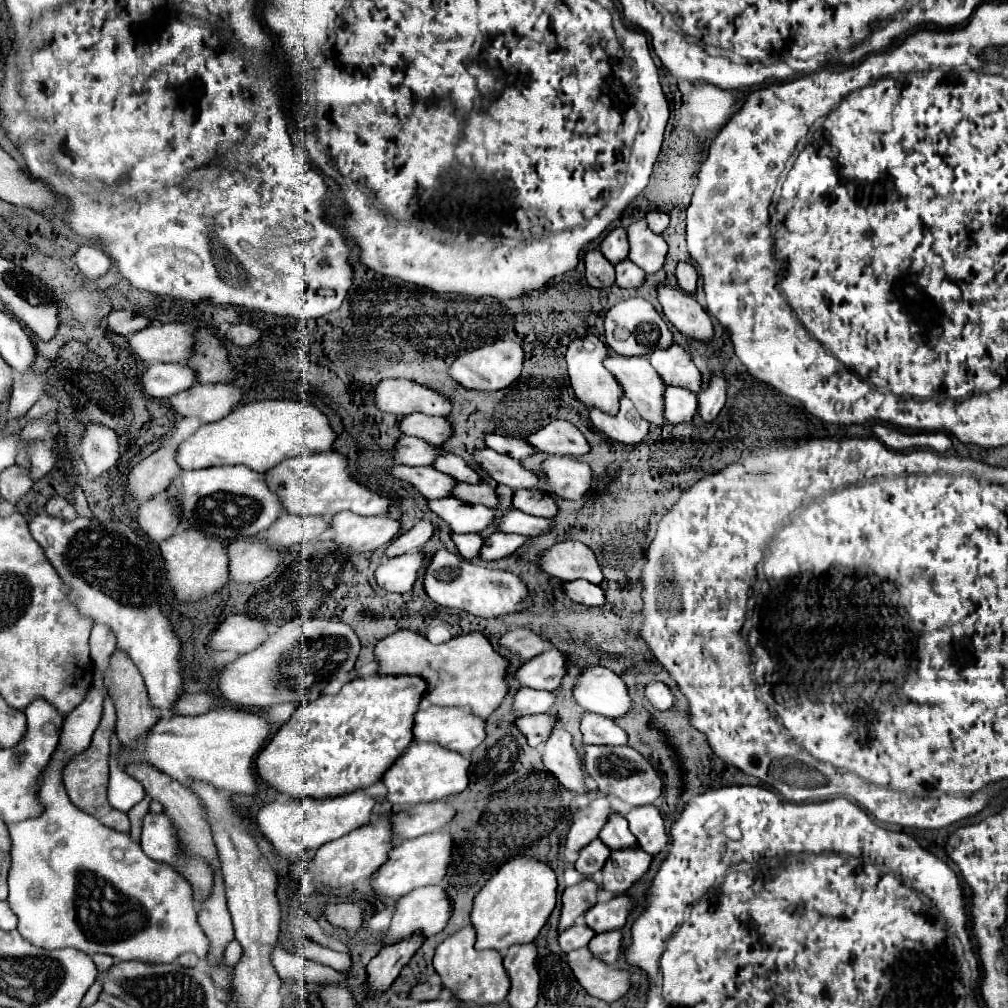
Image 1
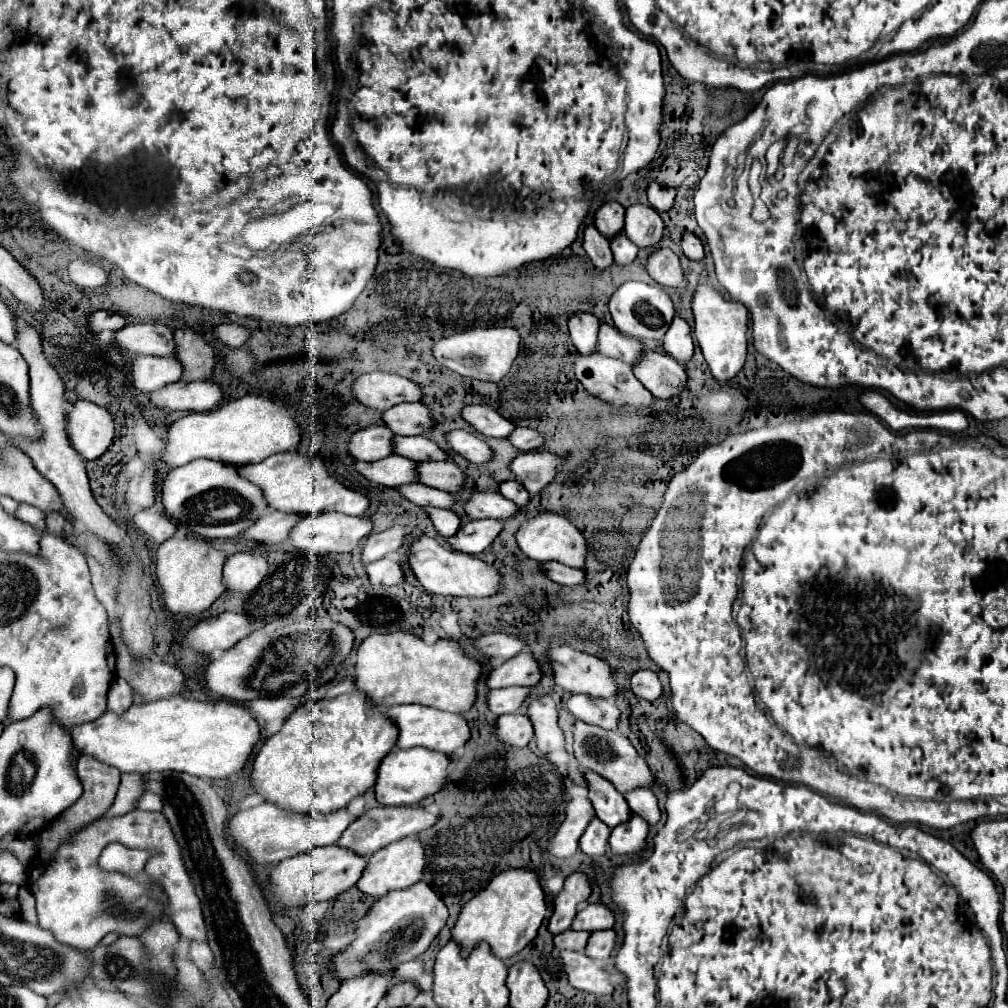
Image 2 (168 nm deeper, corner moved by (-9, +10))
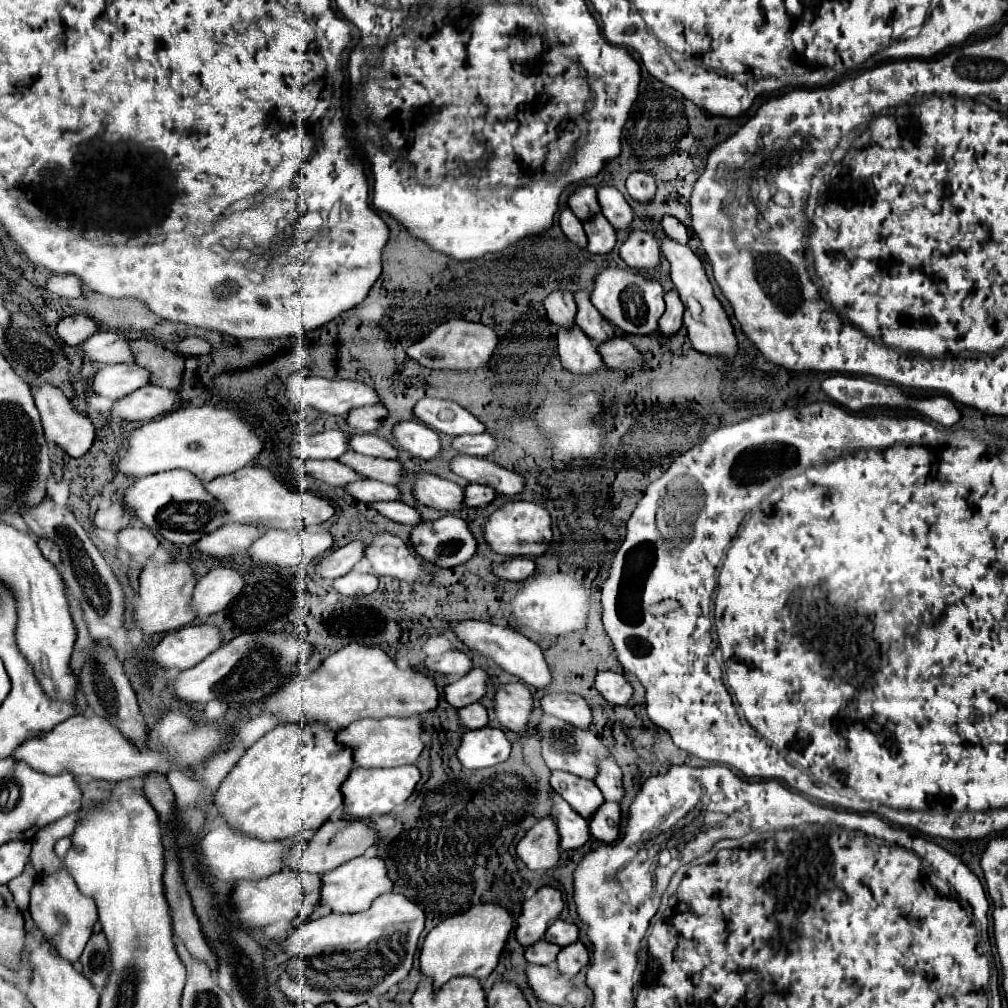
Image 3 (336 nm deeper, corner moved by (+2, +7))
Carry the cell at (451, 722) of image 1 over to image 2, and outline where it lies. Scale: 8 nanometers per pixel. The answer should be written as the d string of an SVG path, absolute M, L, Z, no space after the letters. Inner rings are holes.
M402 704L402 706L390 706L386 710L388 718L392 718L400 728L398 748L412 748L412 746L424 746L438 752L454 754L464 748L464 744L470 742L470 726L466 724L466 718L462 714L442 712L438 708L426 708L422 704Z

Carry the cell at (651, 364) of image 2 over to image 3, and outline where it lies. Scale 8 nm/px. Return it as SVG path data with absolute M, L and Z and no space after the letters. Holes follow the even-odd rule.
M623 337L607 339L607 343L601 343L597 347L603 363L611 369L637 369L643 365L641 353Z

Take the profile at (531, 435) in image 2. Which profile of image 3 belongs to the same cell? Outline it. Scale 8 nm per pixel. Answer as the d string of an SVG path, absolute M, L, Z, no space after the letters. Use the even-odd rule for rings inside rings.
M479 433L479 435L459 435L451 441L451 447L457 453L463 455L473 455L473 457L485 457L495 449L495 439L489 433Z

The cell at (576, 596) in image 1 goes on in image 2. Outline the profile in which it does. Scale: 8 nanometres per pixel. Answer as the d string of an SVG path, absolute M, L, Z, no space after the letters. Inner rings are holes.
M546 562L544 572L550 580L562 584L562 586L580 586L586 582L586 572L580 568L570 568L558 562Z

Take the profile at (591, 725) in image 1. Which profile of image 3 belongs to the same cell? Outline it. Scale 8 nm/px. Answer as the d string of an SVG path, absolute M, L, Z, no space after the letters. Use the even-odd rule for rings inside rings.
M547 693L539 701L543 713L563 719L575 727L587 729L591 725L591 709L581 695L575 693Z

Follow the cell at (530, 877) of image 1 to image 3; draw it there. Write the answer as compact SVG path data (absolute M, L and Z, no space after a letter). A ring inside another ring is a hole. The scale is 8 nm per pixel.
M483 903L471 907L461 915L453 915L441 921L437 927L429 931L421 945L419 969L425 979L433 981L433 989L437 991L453 977L475 977L479 981L487 979L489 973L497 967L499 953L505 947L509 931L513 929L513 915L495 903Z

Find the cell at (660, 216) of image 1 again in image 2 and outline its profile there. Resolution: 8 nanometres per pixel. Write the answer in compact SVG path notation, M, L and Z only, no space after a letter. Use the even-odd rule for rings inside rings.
M650 184L648 186L648 202L658 210L658 212L668 212L674 204L674 196L676 190L674 188L662 188L658 184Z

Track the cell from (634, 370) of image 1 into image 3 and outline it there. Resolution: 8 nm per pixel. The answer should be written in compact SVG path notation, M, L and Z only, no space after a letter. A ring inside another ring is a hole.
M577 291L575 293L575 303L577 303L577 315L575 315L575 323L599 345L607 339L611 339L611 335L615 337L615 331L611 327L611 323L607 323L607 319L603 319L603 315L599 315L599 311L591 305L589 295L585 291Z

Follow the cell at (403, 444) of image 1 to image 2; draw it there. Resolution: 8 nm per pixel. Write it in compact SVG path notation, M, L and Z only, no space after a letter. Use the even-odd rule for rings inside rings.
M370 426L364 430L358 430L350 442L348 442L348 450L356 460L364 460L364 462L374 462L374 460L382 460L384 456L394 454L394 438L396 434L390 432L390 428L386 426Z

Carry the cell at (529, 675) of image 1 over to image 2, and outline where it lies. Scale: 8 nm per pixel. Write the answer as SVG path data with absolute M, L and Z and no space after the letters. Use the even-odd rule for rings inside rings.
M520 652L518 656L506 660L502 666L494 668L488 678L490 688L508 686L536 686L542 680L542 670L530 652Z

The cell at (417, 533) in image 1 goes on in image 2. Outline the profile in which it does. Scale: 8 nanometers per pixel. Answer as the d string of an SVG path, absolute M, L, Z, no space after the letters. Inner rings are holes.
M394 526L394 528L390 528L390 530L380 532L380 534L368 536L368 542L366 542L364 550L362 550L362 560L364 560L364 564L374 562L374 560L380 560L380 558L384 558L384 556L390 554L390 552L400 550L400 548L404 546L404 540L406 540L406 536L408 536L410 532L412 532L412 530L406 528L406 526Z

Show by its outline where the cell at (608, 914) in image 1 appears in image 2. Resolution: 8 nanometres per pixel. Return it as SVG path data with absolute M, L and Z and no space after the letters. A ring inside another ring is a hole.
M588 904L578 912L578 916L572 922L574 930L586 930L586 932L596 932L596 930L606 930L612 928L616 922L614 912L606 904Z

